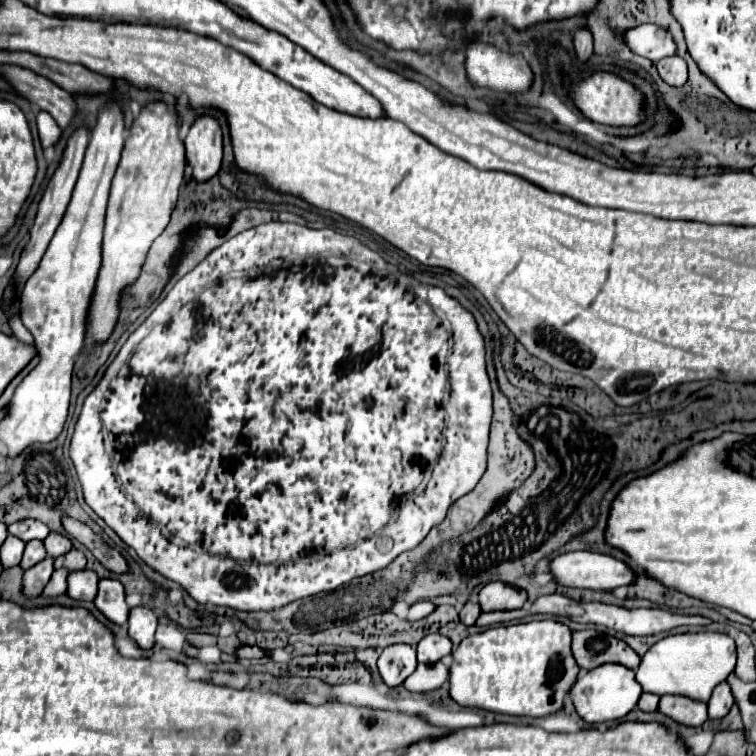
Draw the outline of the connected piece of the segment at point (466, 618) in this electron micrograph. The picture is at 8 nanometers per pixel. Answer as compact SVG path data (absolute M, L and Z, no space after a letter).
M466 602L460 610L460 620L464 626L474 626L476 624L476 618L480 616L480 604L478 602Z

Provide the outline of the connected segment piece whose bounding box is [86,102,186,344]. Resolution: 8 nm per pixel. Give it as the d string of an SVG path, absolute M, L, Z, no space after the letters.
M152 102L142 108L134 118L130 132L132 136L124 144L122 160L112 178L102 240L102 266L98 272L94 300L90 304L90 328L86 328L88 336L96 344L106 342L114 332L124 288L138 280L152 242L168 226L186 166L184 144L178 134L178 116L170 112L170 104Z

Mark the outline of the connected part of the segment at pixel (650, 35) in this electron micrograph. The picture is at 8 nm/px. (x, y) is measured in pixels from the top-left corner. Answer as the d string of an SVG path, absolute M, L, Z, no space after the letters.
M638 26L624 34L626 44L638 56L644 56L652 62L658 62L666 56L676 54L676 44L672 34L660 26Z

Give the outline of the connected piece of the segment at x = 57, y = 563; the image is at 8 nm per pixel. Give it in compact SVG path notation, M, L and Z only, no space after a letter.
M70 550L68 554L64 556L58 556L54 560L54 568L68 568L68 572L74 572L74 570L84 570L86 568L86 558L82 552L78 550Z

